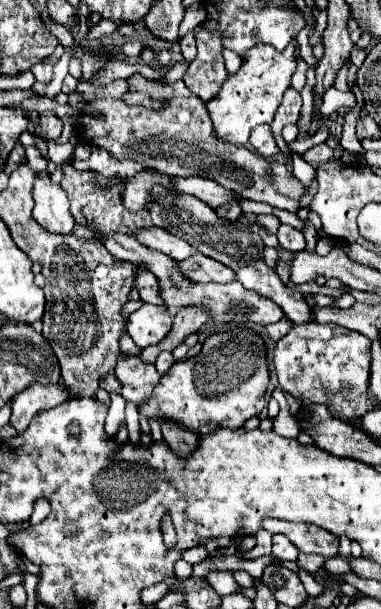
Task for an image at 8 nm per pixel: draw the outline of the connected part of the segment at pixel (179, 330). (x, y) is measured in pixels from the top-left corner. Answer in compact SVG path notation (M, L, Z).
M179 308L179 312L175 314L173 320L173 328L169 332L169 336L165 336L165 340L161 340L161 344L149 346L145 348L141 354L145 354L147 362L155 362L157 354L163 350L173 350L175 346L179 346L191 332L199 332L201 326L209 320L209 312L205 312L205 308Z

